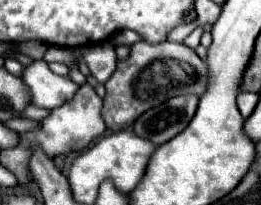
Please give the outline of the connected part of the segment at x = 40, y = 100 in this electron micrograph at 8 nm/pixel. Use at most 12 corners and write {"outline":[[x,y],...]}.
{"outline":[[36,60],[22,80],[32,104],[48,110],[72,100],[80,88]]}

